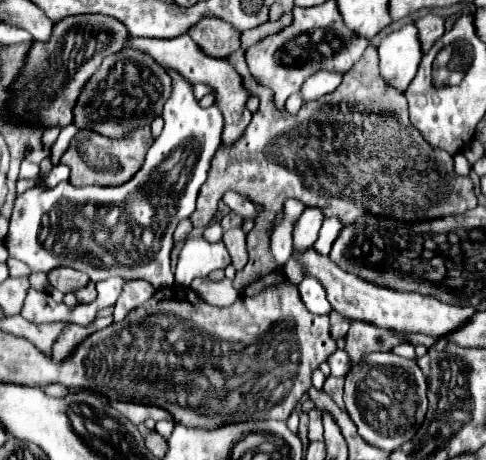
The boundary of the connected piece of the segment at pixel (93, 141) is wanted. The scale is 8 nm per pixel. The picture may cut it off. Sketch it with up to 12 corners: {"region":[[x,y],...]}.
{"region":[[80,132],[62,154],[74,186],[126,184],[154,142]]}

